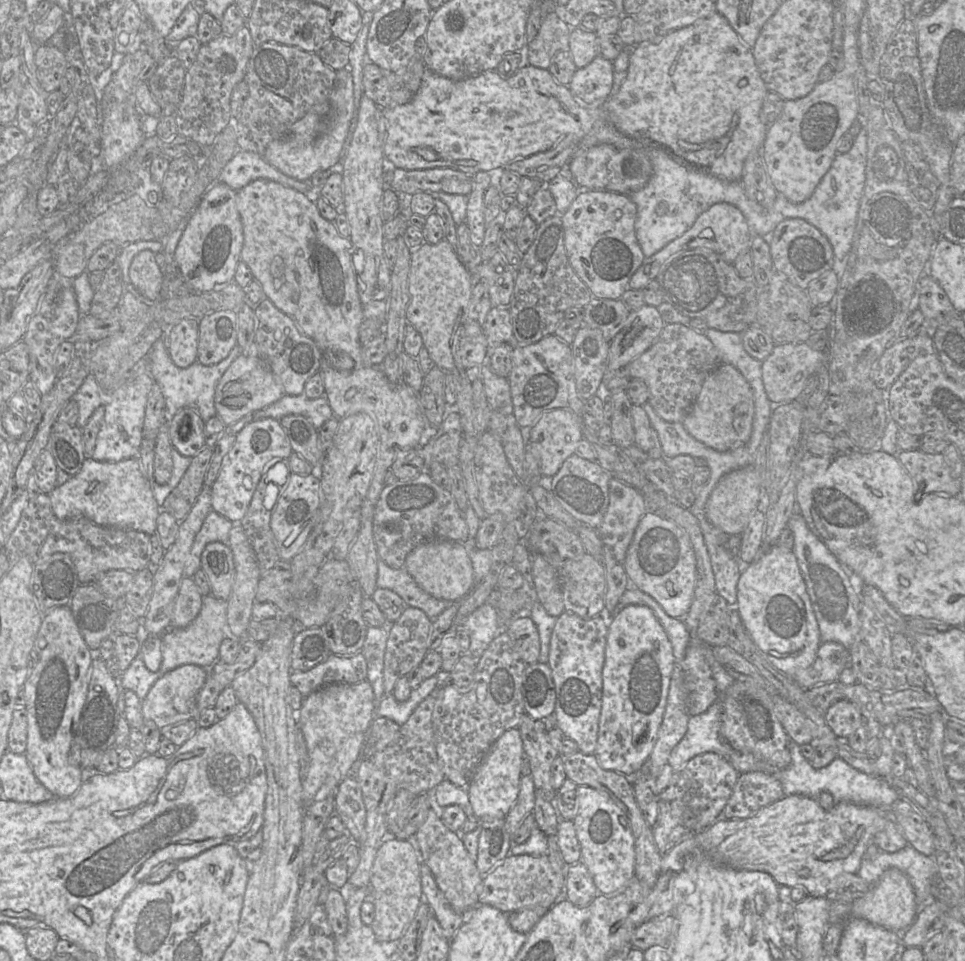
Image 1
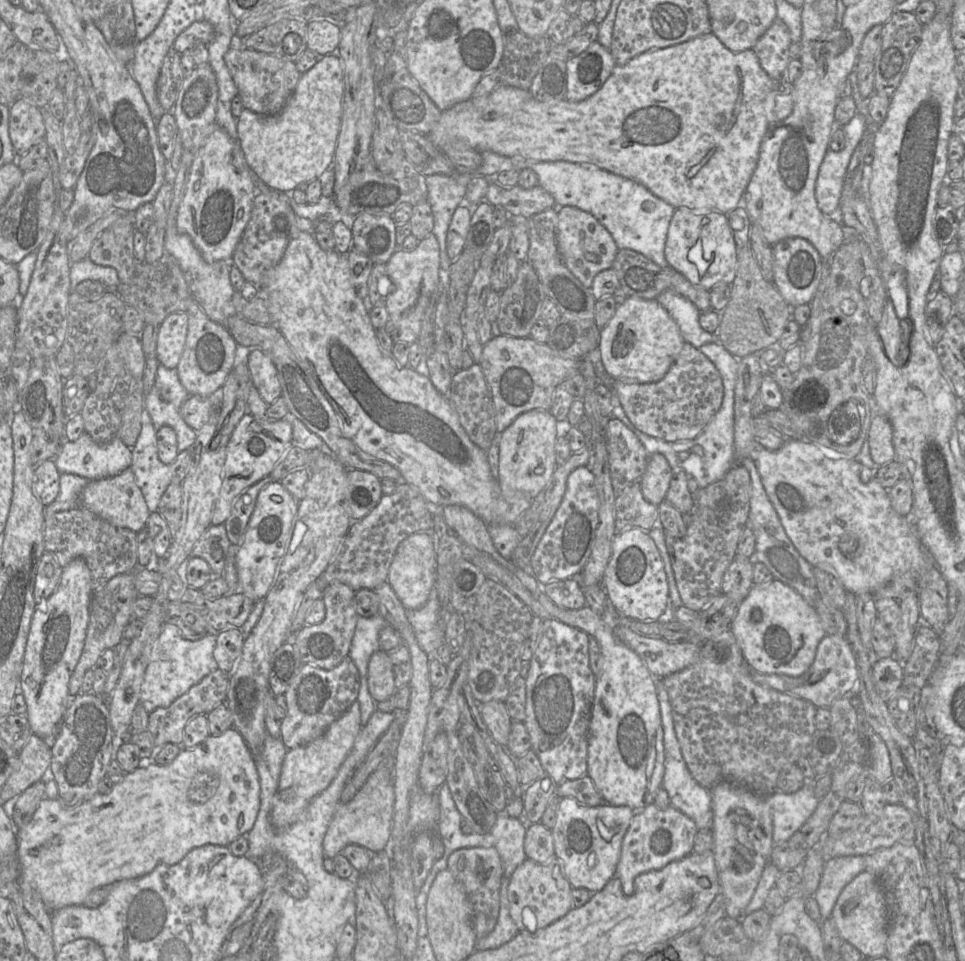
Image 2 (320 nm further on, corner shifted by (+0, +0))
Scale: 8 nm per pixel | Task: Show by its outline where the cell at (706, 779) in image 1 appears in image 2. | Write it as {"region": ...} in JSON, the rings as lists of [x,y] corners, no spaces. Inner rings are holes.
{"region":[[[652,802],[641,811],[635,812],[624,835],[615,872],[615,876],[621,881],[623,893],[627,896],[633,894],[634,880],[638,875],[660,870],[691,854],[698,831],[695,822],[673,806],[660,809]]]}

